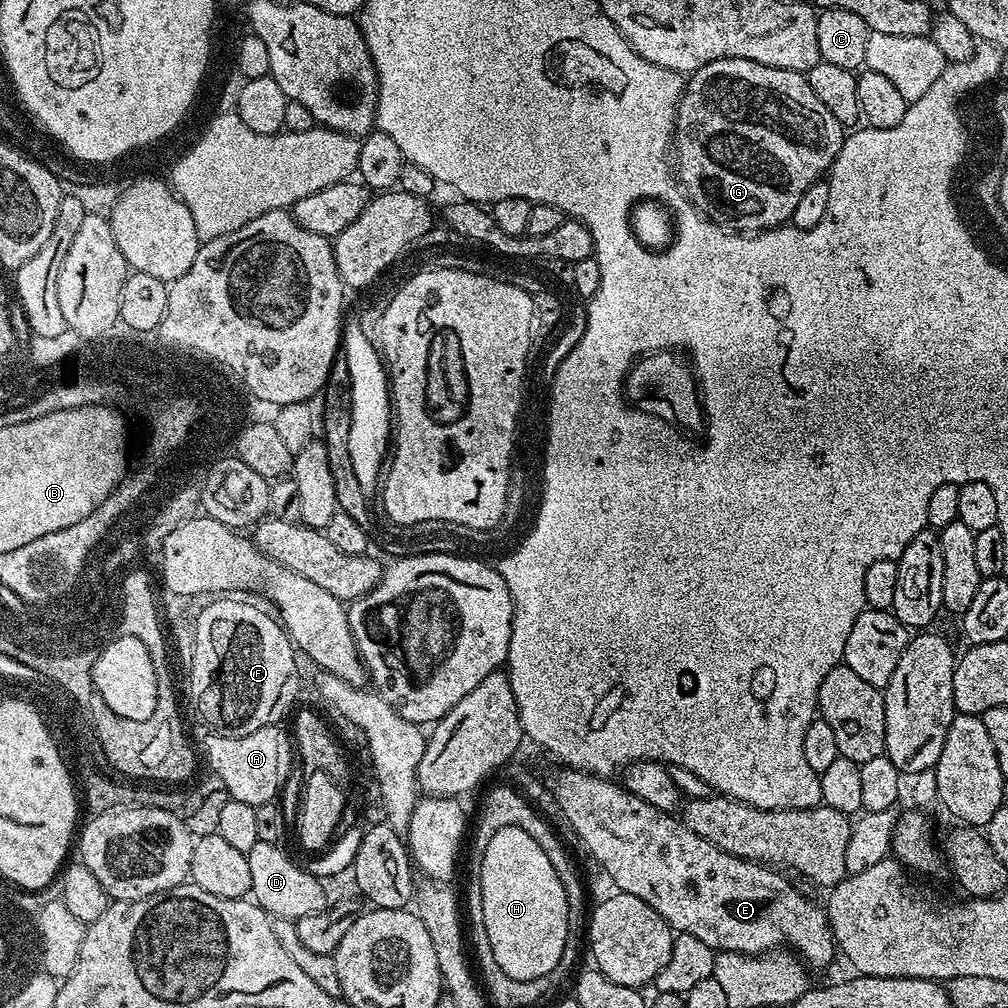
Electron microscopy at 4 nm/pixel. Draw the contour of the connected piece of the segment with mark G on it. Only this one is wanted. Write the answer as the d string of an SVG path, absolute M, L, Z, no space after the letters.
M722 58L721 60L715 60L710 62L706 66L702 66L698 71L691 73L687 77L684 85L684 92L680 95L680 101L676 107L676 131L672 134L671 147L674 149L674 175L678 181L679 187L682 189L683 195L687 198L695 207L697 213L703 214L710 220L715 220L717 224L721 226L727 226L732 230L739 230L745 234L751 234L753 232L765 232L768 228L778 228L787 225L792 219L794 214L794 206L798 206L798 201L801 200L802 194L806 194L806 190L810 188L815 180L821 179L831 169L833 162L838 158L838 154L842 150L844 145L844 138L846 135L845 125L838 122L838 118L834 118L834 114L830 114L830 110L826 110L826 106L822 106L821 100L818 98L818 94L814 94L814 90L810 90L810 82L807 75L802 72L795 72L794 70L786 70L785 68L779 68L778 66L766 66L762 62L750 62L750 58Z

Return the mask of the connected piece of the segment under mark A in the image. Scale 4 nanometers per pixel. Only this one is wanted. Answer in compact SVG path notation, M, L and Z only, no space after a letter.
M280 724L262 726L254 734L222 736L208 734L204 740L204 756L208 759L208 772L226 782L229 797L247 804L261 804L277 799L280 787L288 780L294 764L294 744L283 732Z

